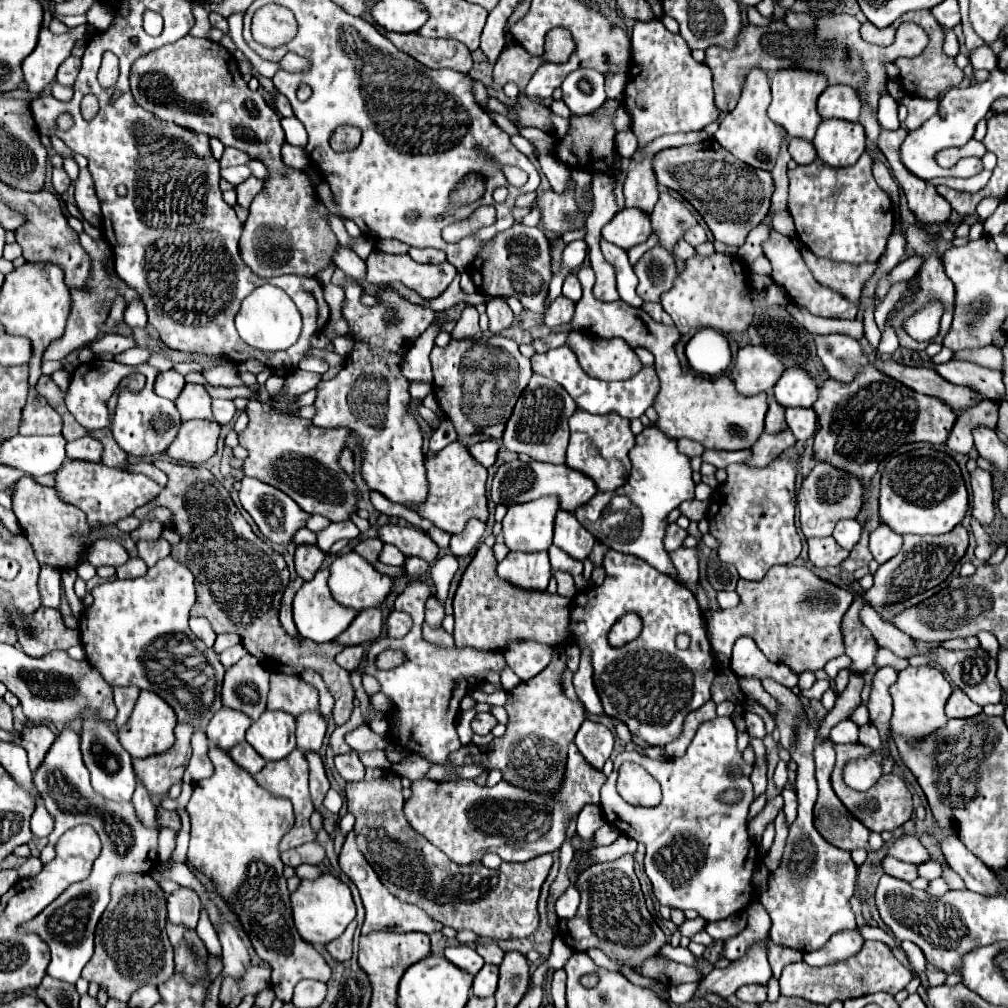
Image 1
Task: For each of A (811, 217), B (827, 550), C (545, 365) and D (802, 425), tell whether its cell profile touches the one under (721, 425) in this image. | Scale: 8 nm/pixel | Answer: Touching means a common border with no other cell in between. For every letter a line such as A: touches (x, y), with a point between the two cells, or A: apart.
A: apart
B: apart
C: touches (659, 383)
D: apart

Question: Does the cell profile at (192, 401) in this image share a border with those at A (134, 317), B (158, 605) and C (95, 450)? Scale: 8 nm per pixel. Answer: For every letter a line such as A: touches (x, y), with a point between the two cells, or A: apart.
A: apart
B: apart
C: apart

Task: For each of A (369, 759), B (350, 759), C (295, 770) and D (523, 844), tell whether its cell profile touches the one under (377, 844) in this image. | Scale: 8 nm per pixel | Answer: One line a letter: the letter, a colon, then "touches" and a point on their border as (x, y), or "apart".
A: touches (378, 768)
B: touches (361, 780)
C: apart
D: touches (431, 842)

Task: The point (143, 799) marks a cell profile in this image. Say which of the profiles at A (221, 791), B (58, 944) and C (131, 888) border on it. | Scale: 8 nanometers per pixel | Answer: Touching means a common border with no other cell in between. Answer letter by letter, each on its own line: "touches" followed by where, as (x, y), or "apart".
A: apart
B: touches (140, 819)
C: apart

